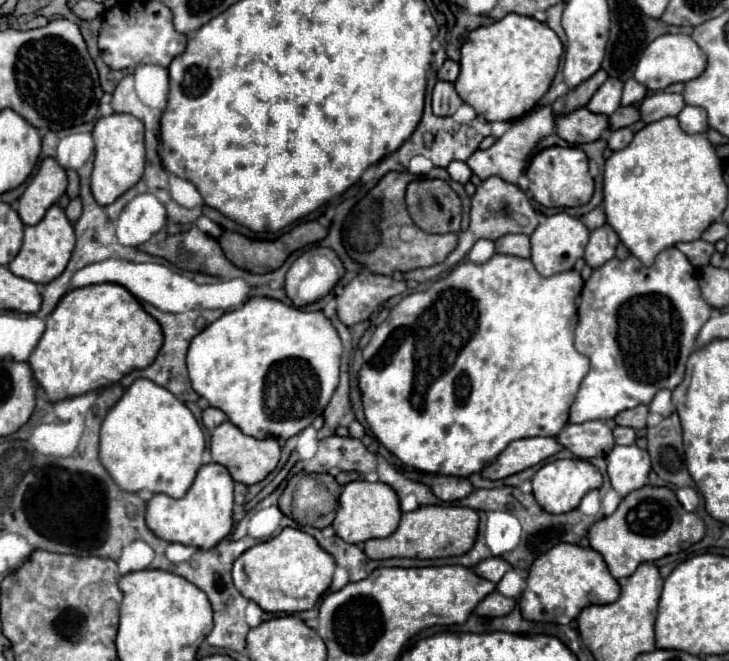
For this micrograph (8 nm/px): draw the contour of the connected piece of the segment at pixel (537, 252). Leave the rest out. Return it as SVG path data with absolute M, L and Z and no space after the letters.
M556 213L552 217L546 217L536 227L536 231L530 235L530 243L532 243L532 257L530 259L536 267L536 271L542 277L550 277L550 275L562 273L562 271L570 271L574 267L576 259L580 259L584 255L588 237L590 237L588 227L580 219L570 217L568 213Z

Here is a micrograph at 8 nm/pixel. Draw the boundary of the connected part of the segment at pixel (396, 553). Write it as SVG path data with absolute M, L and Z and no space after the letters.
M428 505L416 511L404 513L398 529L384 539L370 539L364 543L364 553L374 559L390 557L408 557L408 559L444 559L458 557L470 551L478 533L478 513L468 507L450 507L450 505Z

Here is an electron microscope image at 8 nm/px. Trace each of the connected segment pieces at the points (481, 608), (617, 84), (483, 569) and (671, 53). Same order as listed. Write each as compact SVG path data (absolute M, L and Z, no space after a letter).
M494 591L486 599L482 599L482 603L478 603L476 613L482 617L502 617L508 615L514 607L516 607L516 599L504 597L498 591Z
M606 79L604 85L592 95L586 109L600 115L612 115L620 107L620 95L622 95L622 81Z
M490 557L490 559L484 559L480 561L476 567L474 567L474 573L482 579L488 579L492 583L498 583L502 579L504 573L508 573L512 567L510 563L506 563L504 559L500 557Z
M666 33L654 39L646 47L646 51L642 53L642 59L638 61L634 79L644 87L648 87L650 91L664 91L672 83L680 83L680 81L686 83L690 79L696 79L698 75L702 75L704 69L706 69L706 55L690 35Z

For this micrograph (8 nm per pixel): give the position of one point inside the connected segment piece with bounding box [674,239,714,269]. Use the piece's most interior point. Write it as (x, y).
(698, 252)

